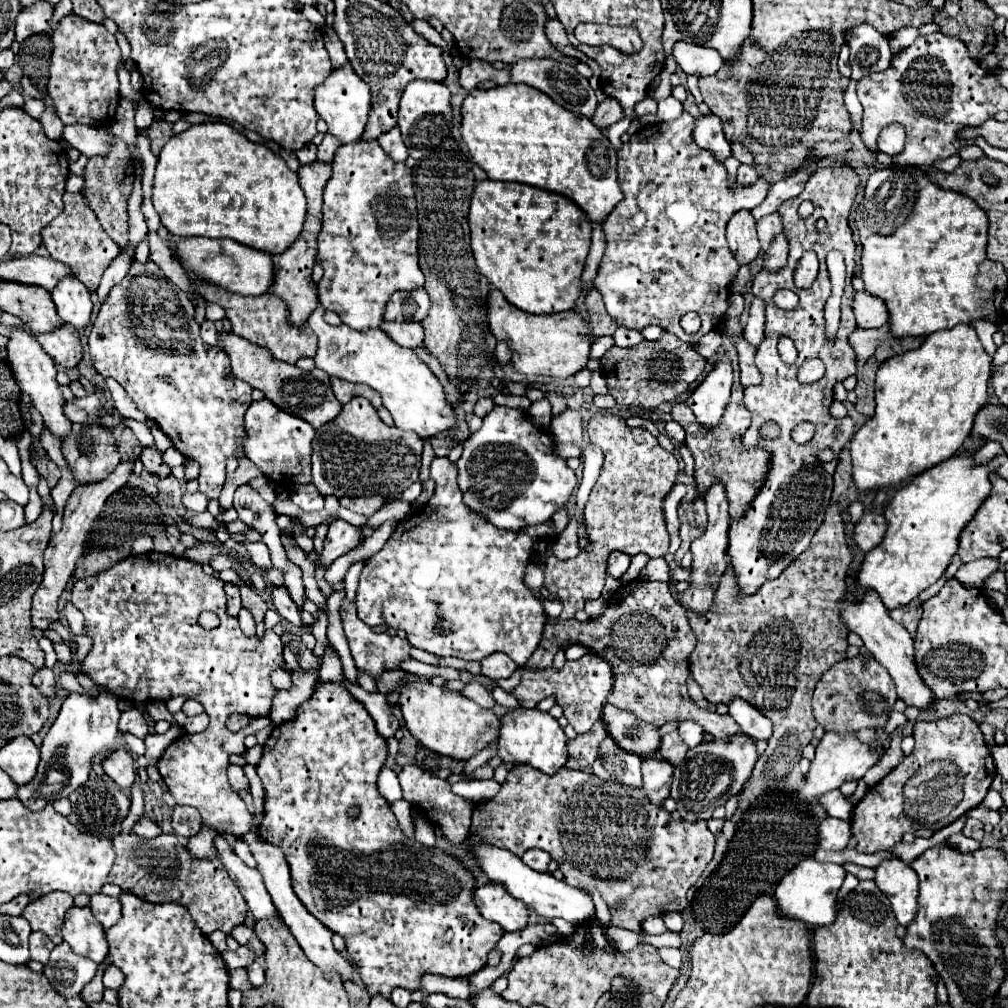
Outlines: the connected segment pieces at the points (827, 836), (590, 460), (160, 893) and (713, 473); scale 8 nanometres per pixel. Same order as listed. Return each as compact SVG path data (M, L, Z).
M826 817L820 823L820 847L830 851L842 851L850 843L850 821Z
M584 447L582 451L584 451L584 479L582 479L582 483L578 487L578 493L576 493L578 515L582 515L582 507L588 501L590 489L594 487L594 483L598 479L598 473L600 473L600 467L604 463L602 451L598 447Z
M120 833L112 839L116 853L114 867L108 875L108 881L122 887L132 895L150 903L168 903L176 901L188 909L196 925L210 935L220 929L230 935L234 925L244 923L246 919L246 901L242 899L234 881L226 875L226 869L218 859L198 859L186 851L176 835L158 835L154 839L138 837L136 833Z
M736 381L732 385L732 395L724 409L722 421L718 423L718 427L712 427L710 431L706 431L706 427L702 427L698 419L694 419L694 413L690 411L690 407L686 407L686 403L674 403L670 411L672 419L678 421L686 431L686 445L694 455L694 483L698 493L704 497L710 485L722 481L726 487L726 499L730 505L732 521L738 521L744 515L746 507L750 507L754 495L758 495L758 487L762 485L762 479L766 479L766 467L770 467L768 451L744 451L742 435L750 427L750 411L744 407L742 395L744 395L744 387Z

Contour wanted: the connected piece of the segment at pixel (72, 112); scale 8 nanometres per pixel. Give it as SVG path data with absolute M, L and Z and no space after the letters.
M68 15L60 21L52 33L52 57L48 93L54 99L60 119L68 123L84 123L102 127L112 121L118 105L118 77L120 47L116 37L110 35L104 25L90 23L78 15Z

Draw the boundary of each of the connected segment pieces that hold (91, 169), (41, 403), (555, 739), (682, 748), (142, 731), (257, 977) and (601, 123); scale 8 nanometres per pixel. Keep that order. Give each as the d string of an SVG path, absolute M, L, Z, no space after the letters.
M114 137L114 143L110 145L110 151L106 155L88 159L84 167L84 187L82 195L88 203L88 207L98 215L98 221L102 223L102 229L110 235L110 239L120 247L126 247L128 239L128 211L126 211L126 201L132 191L132 181L134 181L134 161L128 155L128 147L122 139Z
M12 329L10 337L8 337L8 363L12 367L12 375L16 379L16 383L20 385L20 389L24 393L28 393L34 401L34 407L40 411L40 415L44 417L44 425L58 435L60 439L66 439L72 423L64 417L62 413L62 405L64 405L64 397L60 393L60 385L56 381L56 365L52 361L52 357L42 349L42 345L36 341L36 337L24 329Z
M520 707L520 709L508 711L502 719L500 737L498 737L498 757L502 757L504 763L512 763L512 765L526 763L542 773L554 775L568 761L566 743L568 743L568 737L554 717L538 709Z
M672 731L662 737L658 757L662 757L664 761L668 761L672 765L678 765L686 757L686 751L688 751L688 745L682 741L682 737L676 731Z
M132 707L132 709L121 713L118 723L118 728L121 733L129 732L141 739L144 739L146 733L150 731L150 721L136 707Z
M254 961L248 967L248 977L250 982L254 987L260 987L265 981L265 971L264 969Z
M606 97L598 107L596 107L596 113L592 115L592 123L598 127L598 129L604 129L604 127L610 127L612 123L616 123L618 119L622 117L622 107Z

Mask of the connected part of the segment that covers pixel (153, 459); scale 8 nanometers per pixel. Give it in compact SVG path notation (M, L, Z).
M144 449L142 455L140 455L140 461L142 461L142 465L144 465L144 469L148 473L158 475L160 479L170 477L170 467L164 463L162 451L158 451L158 449Z

